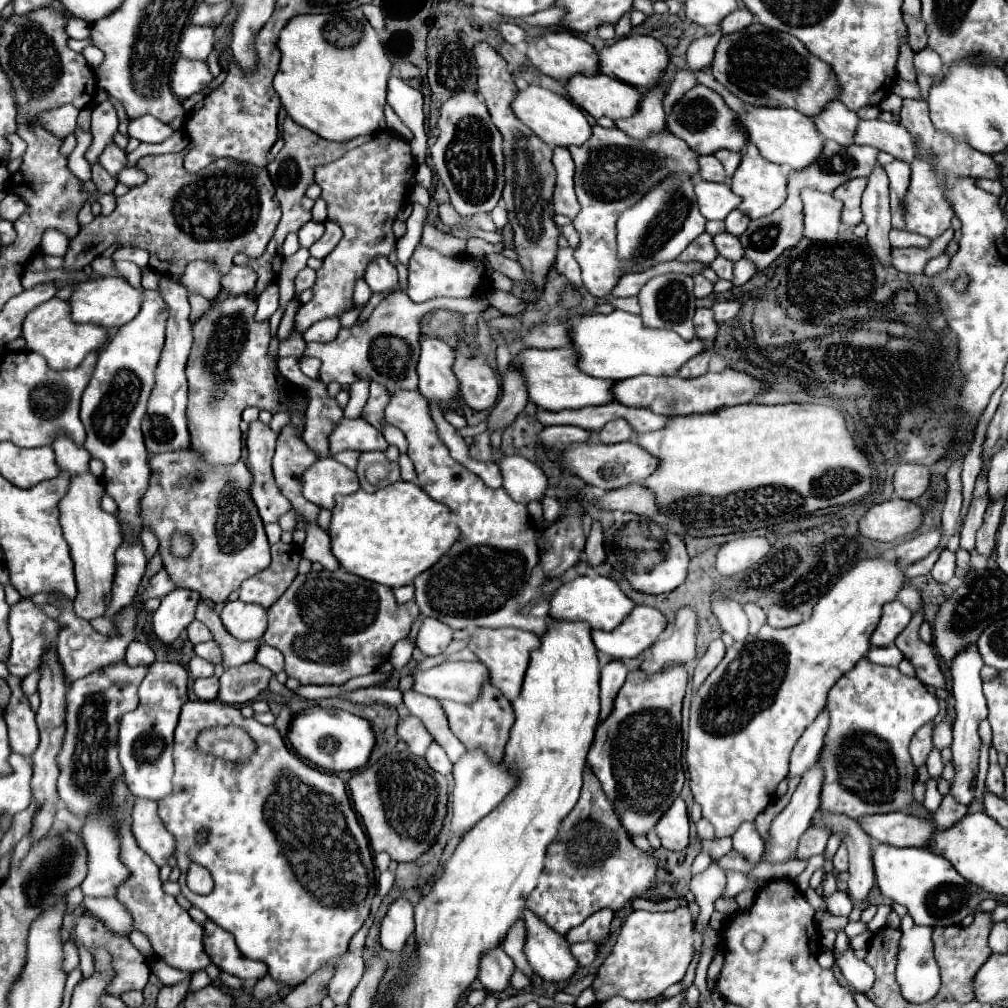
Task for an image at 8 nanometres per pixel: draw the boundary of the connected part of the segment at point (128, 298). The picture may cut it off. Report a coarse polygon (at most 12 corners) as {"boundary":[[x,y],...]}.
{"boundary":[[123,277],[77,283],[75,323],[123,327],[141,291]]}

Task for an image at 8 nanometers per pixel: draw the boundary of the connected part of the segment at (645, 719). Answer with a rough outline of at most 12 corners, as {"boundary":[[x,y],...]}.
{"boundary":[[685,665],[627,675],[589,765],[629,837],[681,793]]}

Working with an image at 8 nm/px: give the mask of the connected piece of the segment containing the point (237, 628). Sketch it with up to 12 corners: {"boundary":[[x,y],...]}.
{"boundary":[[227,601],[219,617],[243,641],[261,639],[267,609]]}

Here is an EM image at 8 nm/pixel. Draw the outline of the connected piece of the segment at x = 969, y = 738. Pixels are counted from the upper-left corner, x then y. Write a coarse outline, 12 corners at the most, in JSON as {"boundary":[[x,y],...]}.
{"boundary":[[977,645],[951,661],[955,781],[951,795],[975,799],[987,717]]}

